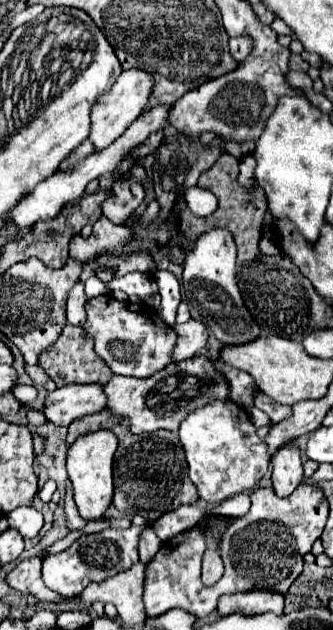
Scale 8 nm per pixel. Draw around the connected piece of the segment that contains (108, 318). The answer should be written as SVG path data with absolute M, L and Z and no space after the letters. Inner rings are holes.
M98 295L86 303L86 321L82 327L94 339L96 353L106 361L114 375L140 375L136 379L146 379L164 369L170 363L170 351L178 337L152 307L118 301L112 295Z

